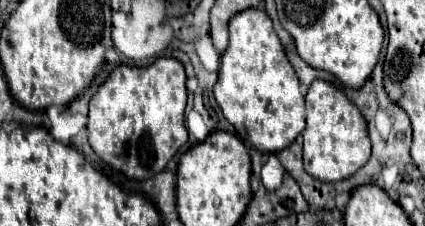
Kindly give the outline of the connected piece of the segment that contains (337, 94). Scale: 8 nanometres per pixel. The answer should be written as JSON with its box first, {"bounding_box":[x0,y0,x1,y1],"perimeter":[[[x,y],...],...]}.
{"bounding_box":[304,80,370,182],"perimeter":[[[326,80],[310,84],[306,94],[306,128],[304,140],[304,170],[322,182],[338,182],[352,176],[370,158],[370,138],[366,120],[360,110],[346,98],[342,90]]]}

